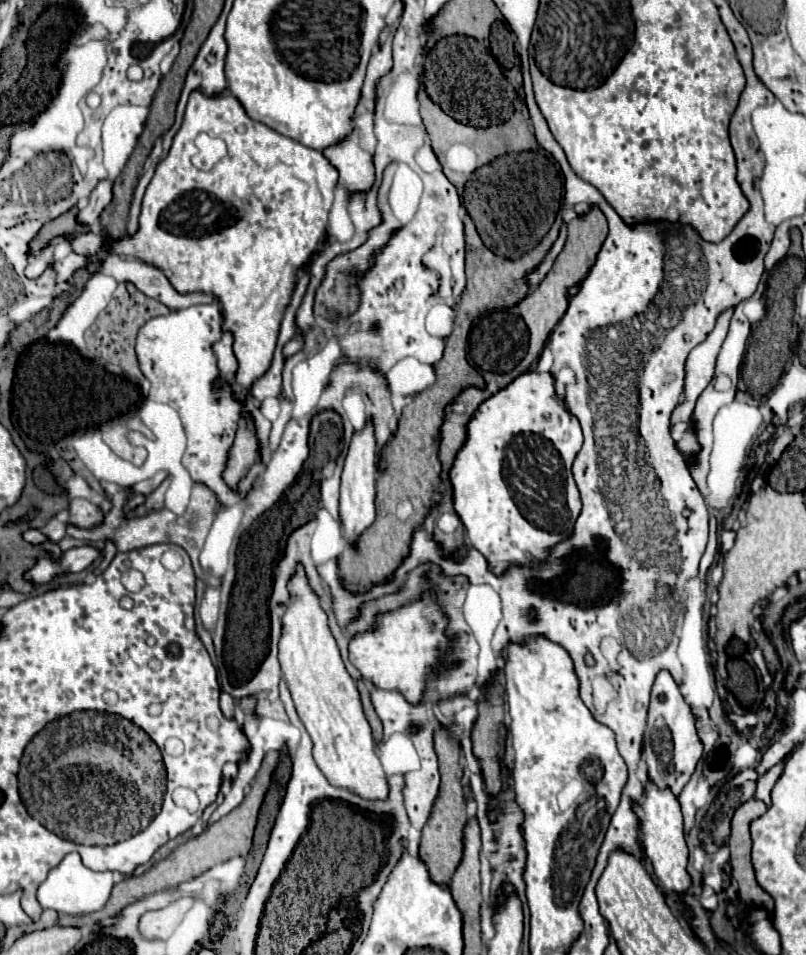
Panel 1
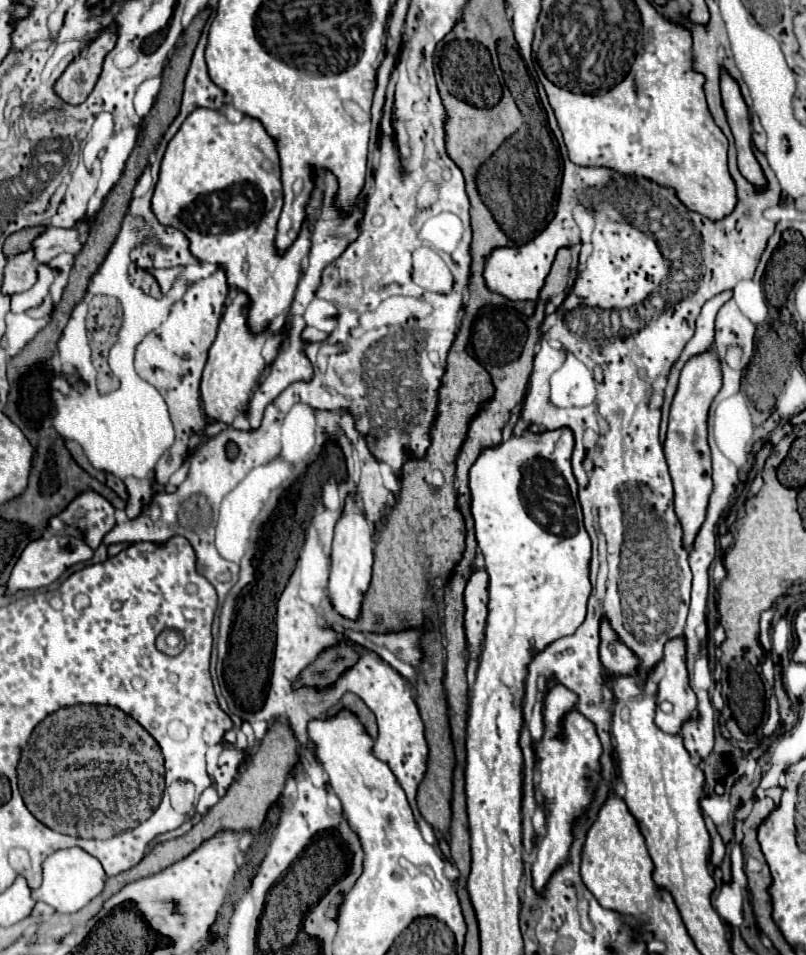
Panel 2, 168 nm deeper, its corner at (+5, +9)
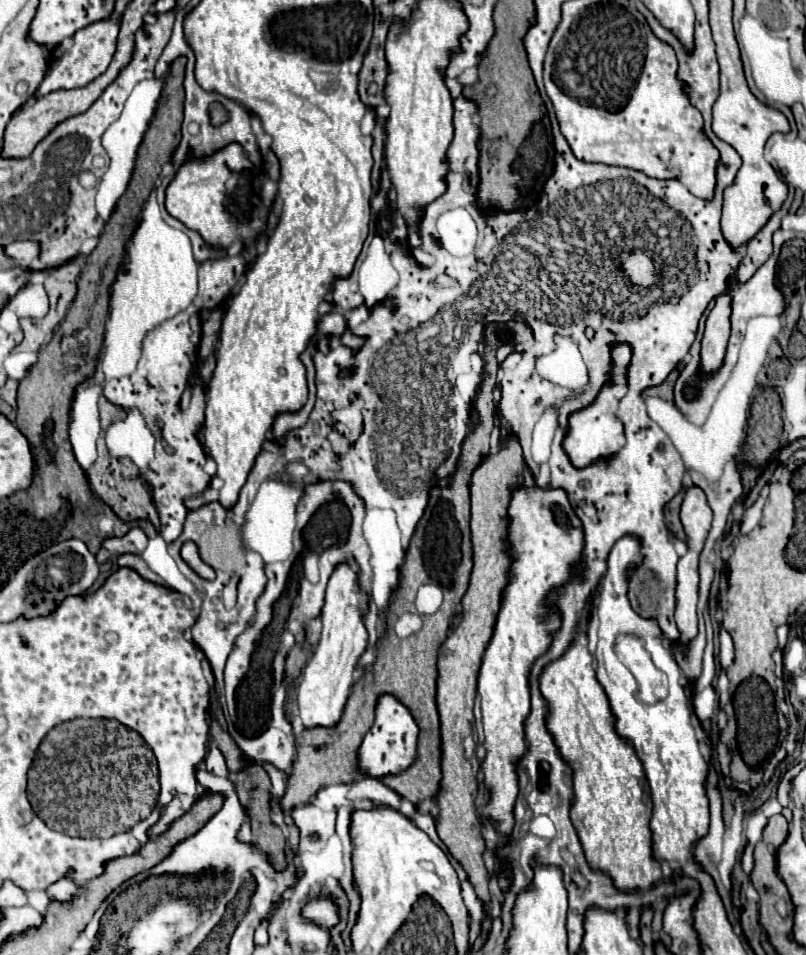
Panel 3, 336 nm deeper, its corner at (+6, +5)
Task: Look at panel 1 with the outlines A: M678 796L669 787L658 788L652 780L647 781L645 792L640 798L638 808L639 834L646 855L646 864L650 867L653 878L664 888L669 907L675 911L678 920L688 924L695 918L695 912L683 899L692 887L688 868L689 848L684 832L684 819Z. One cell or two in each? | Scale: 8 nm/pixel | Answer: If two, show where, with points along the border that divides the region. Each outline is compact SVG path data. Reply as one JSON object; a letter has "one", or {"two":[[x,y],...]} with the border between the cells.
{"A":"one"}

